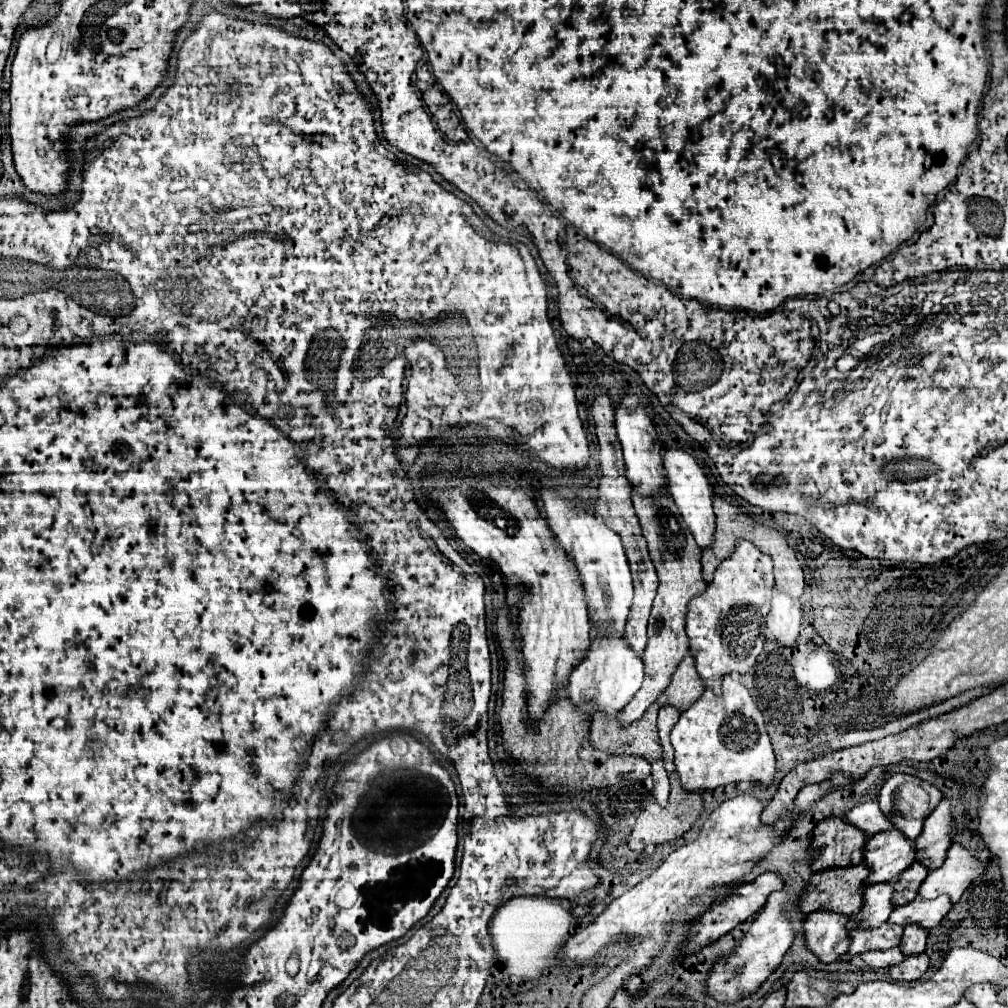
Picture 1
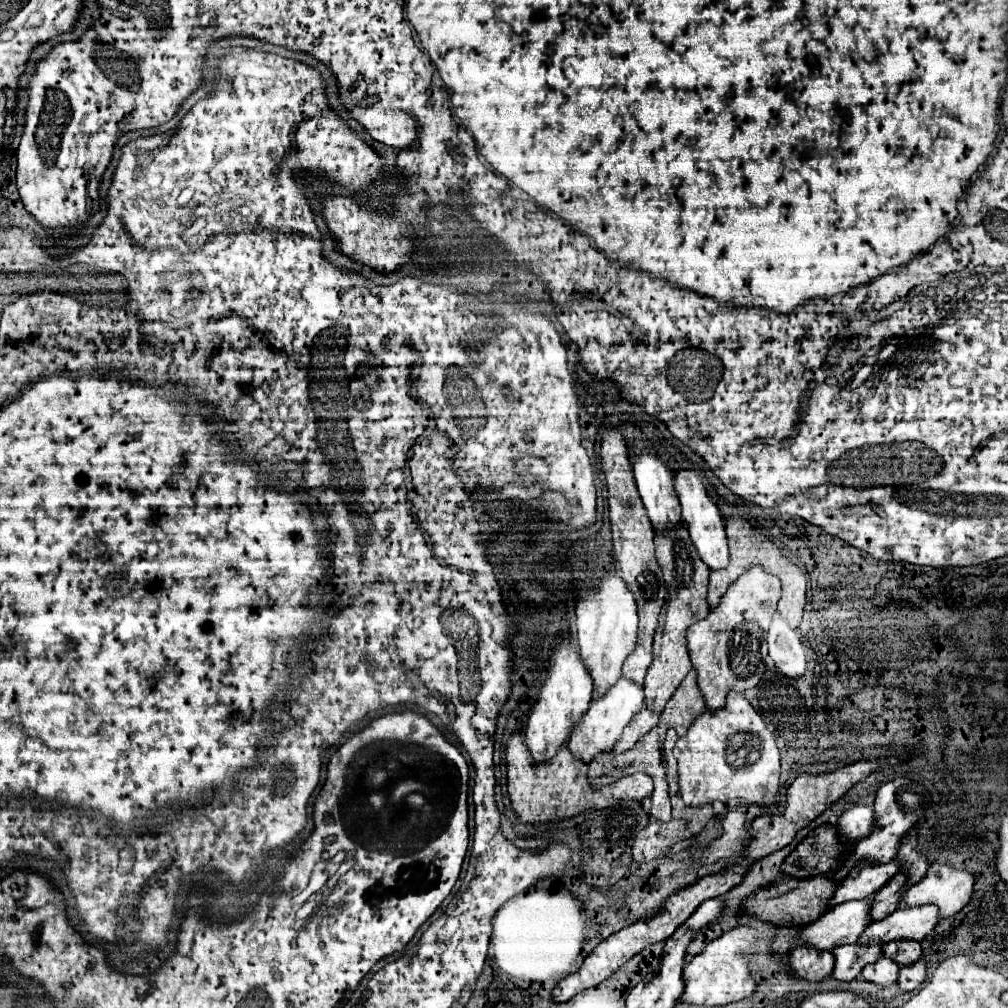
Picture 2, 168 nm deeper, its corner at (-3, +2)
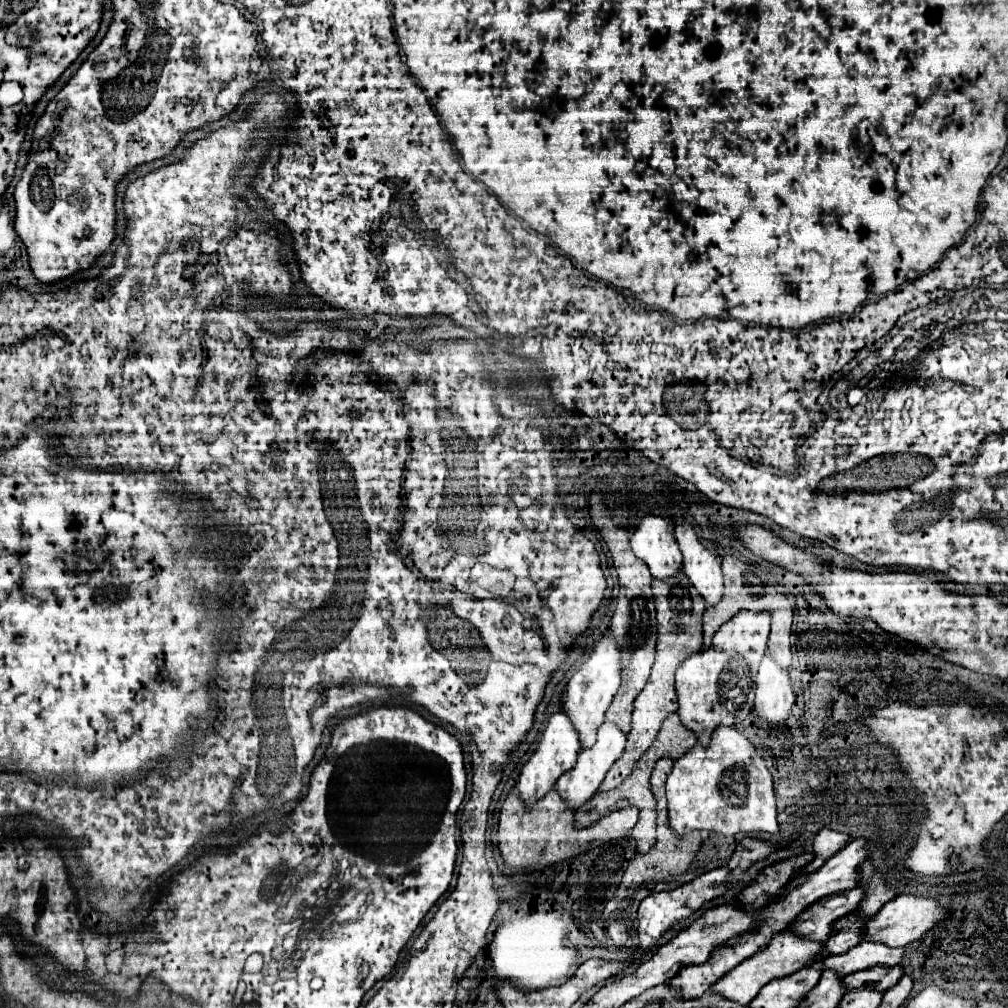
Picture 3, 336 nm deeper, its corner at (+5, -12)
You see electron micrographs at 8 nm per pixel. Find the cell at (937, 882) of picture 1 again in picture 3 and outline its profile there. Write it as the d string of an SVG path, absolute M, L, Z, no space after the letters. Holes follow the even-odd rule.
M901 894L887 902L869 922L865 924L865 938L873 942L883 942L887 946L907 946L915 940L919 940L927 930L937 926L947 918L947 908L943 908L935 898L925 896L913 896L913 894Z

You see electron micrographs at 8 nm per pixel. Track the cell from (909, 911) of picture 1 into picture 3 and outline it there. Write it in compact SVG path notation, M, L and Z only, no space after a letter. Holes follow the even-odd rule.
M861 940L857 946L847 950L845 954L825 956L823 968L835 970L839 976L847 976L851 972L867 970L871 966L895 966L905 956L905 948L889 948L881 942Z

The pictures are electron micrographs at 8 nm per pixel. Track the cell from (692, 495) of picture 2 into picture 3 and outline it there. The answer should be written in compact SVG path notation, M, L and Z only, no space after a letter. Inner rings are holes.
M687 520L675 524L675 538L683 552L683 572L705 598L707 606L717 604L723 596L721 558L703 546L695 528Z

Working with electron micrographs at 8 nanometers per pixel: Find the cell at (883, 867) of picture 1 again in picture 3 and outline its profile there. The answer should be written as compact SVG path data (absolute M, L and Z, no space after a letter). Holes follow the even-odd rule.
M861 886L841 892L841 894L833 894L833 896L825 896L819 902L815 902L813 906L809 906L791 926L791 932L797 932L805 938L811 940L821 940L825 942L829 938L829 934L833 932L833 924L855 912L859 902L863 900L865 890Z

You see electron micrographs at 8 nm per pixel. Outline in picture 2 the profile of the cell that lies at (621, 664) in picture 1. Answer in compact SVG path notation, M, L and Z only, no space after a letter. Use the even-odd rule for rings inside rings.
M621 678L603 698L591 700L589 710L585 712L585 716L579 720L571 740L569 740L569 750L571 754L581 760L583 764L593 762L599 754L607 754L613 752L613 746L619 742L623 728L633 720L633 716L641 710L643 704L643 688L633 684L631 680Z

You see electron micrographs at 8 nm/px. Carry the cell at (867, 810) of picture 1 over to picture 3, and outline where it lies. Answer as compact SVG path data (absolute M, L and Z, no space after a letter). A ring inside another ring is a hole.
M823 828L815 842L813 842L813 862L809 862L807 872L815 872L819 870L833 854L837 854L845 844L849 842L849 834L843 834L843 832L835 832L835 830L829 830L829 828Z

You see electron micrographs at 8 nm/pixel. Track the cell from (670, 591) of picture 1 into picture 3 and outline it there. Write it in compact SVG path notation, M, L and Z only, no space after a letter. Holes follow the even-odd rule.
M677 572L673 578L653 580L651 588L653 588L655 608L657 608L657 654L655 654L655 664L653 664L653 670L651 670L651 676L649 676L645 688L635 698L633 724L631 724L631 732L627 734L625 752L613 764L613 768L607 772L607 776L601 782L599 790L611 790L617 784L621 784L631 774L633 764L653 744L663 720L671 712L677 710L677 696L675 696L677 692L675 692L675 680L673 680L673 674L675 674L677 666L687 658L687 654L697 652L703 646L701 614L707 606L705 606L705 600L697 594L695 586L689 582L689 578L685 578L683 572Z

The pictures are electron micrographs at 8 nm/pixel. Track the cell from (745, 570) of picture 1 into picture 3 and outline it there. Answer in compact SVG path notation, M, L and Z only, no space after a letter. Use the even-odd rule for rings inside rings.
M739 610L729 622L725 622L713 636L713 642L709 648L701 652L693 652L681 662L681 666L675 672L675 688L677 688L677 702L679 702L679 716L681 722L691 728L701 742L701 746L709 744L711 732L725 724L725 726L739 726L749 712L753 710L753 694L755 694L755 674L757 666L761 662L761 656L767 648L767 638L769 638L769 624L771 624L771 614L769 612L749 612L749 610Z

